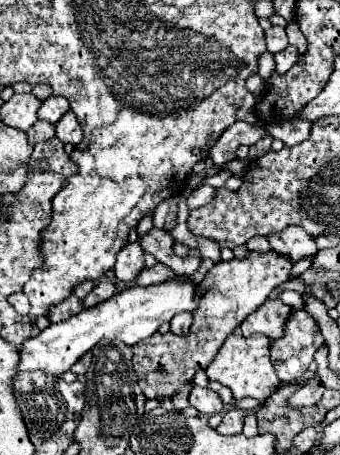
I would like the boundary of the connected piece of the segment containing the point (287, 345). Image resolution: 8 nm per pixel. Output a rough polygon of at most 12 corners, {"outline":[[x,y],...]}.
{"outline":[[294,309],[272,341],[278,379],[298,383],[324,345],[318,323]]}

